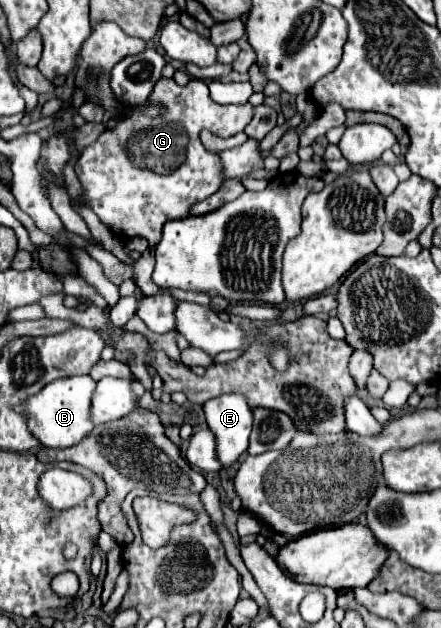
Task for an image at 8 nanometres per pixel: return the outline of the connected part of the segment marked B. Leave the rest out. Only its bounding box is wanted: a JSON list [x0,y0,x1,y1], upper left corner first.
[17,376,95,448]

